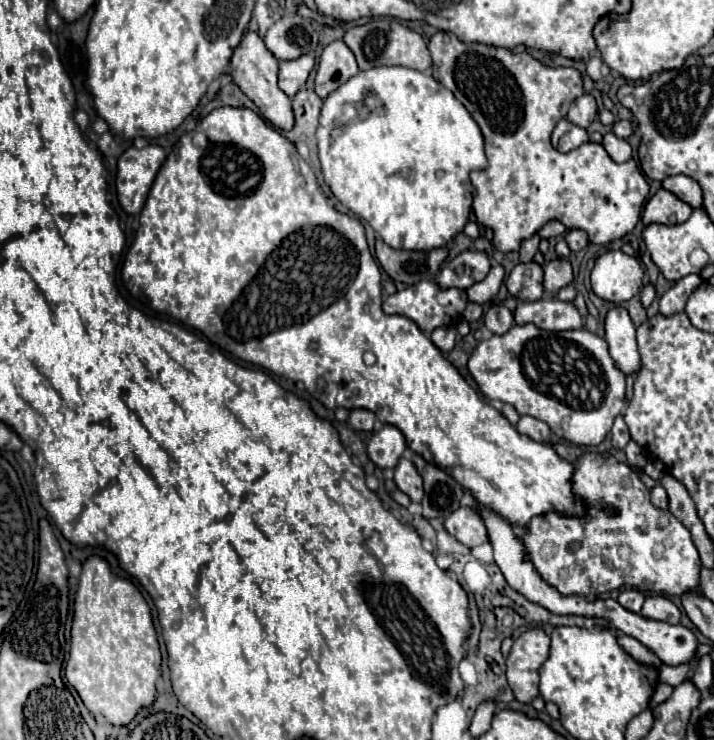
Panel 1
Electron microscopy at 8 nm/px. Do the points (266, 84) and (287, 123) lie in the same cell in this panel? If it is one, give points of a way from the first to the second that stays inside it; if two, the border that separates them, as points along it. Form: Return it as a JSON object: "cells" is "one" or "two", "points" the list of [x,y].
{"cells":"one","points":[[272,101]]}

